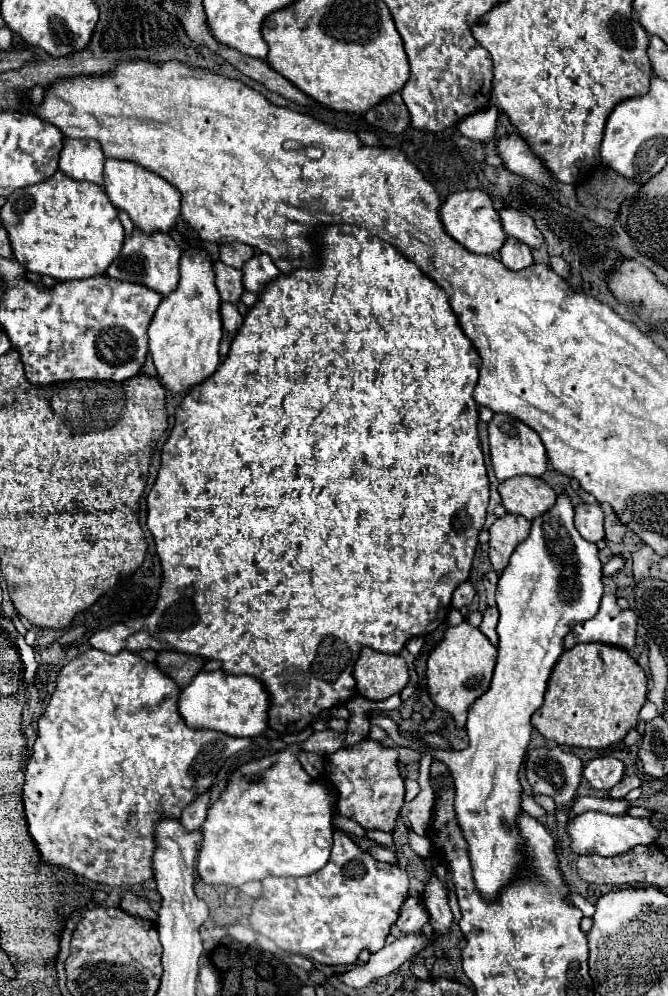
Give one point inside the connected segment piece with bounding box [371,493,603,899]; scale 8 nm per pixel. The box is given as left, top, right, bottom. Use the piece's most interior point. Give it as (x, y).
(553, 580)

